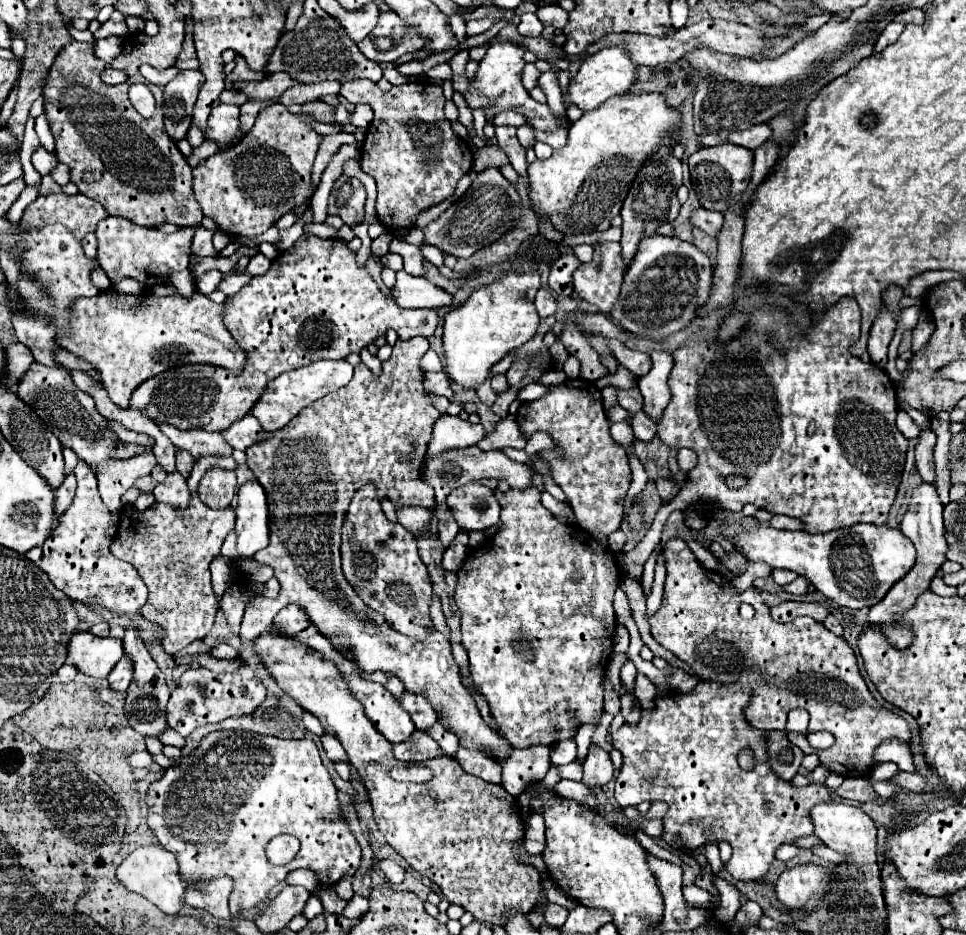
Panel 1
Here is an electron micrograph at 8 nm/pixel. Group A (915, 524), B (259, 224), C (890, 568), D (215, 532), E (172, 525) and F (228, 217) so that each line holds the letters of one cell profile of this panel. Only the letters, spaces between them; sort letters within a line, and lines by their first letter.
A
B F
C
D E

